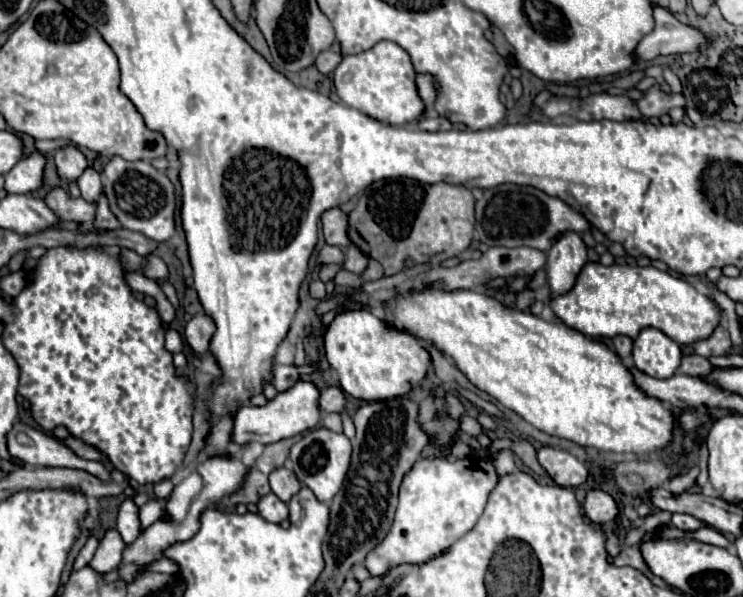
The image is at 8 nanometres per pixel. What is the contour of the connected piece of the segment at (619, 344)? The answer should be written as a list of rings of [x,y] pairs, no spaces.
[[[618,335],[614,337],[614,351],[620,359],[628,359],[632,355],[632,339],[630,337],[624,337],[624,335]]]

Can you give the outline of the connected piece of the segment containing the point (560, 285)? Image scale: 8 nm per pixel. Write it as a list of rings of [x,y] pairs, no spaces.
[[[576,231],[562,233],[548,251],[550,295],[556,297],[566,293],[574,285],[576,275],[586,261],[586,245],[582,243],[580,235]]]

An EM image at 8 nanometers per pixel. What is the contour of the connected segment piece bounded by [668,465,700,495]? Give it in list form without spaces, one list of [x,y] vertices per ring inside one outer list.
[[[694,465],[694,467],[690,467],[688,469],[688,473],[684,473],[684,475],[678,475],[678,477],[674,477],[670,483],[668,483],[668,489],[672,491],[672,493],[682,493],[682,491],[686,491],[686,489],[690,489],[692,485],[694,485],[694,481],[696,481],[696,477],[698,477],[698,473],[700,473],[700,469],[698,469],[698,465]]]

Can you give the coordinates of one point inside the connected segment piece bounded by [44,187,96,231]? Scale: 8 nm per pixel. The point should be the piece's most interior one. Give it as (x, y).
(67, 208)

